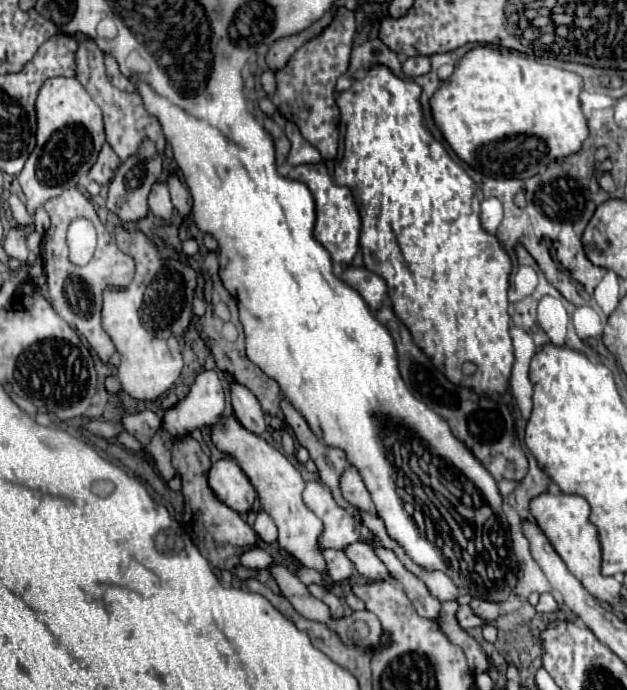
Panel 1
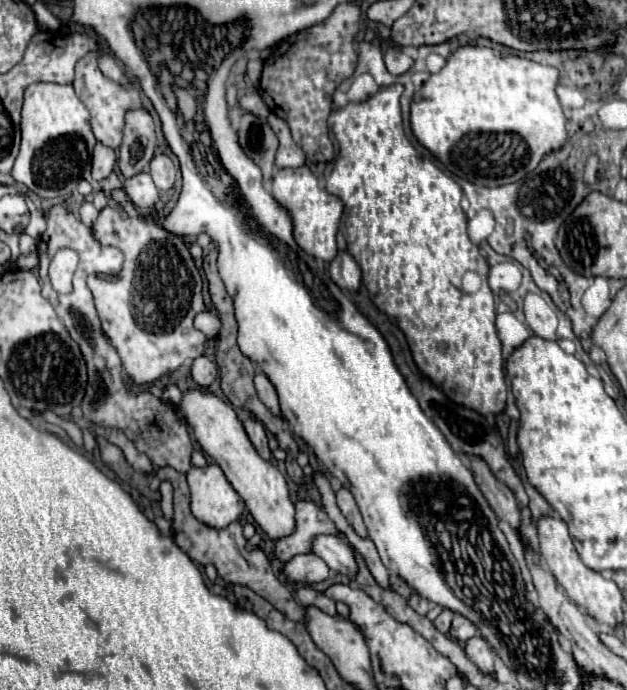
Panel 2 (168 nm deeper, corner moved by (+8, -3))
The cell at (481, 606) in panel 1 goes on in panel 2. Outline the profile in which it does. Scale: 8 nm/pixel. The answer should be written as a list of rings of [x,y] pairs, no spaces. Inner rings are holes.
[[[455,614],[455,616],[453,616],[453,622],[451,622],[449,634],[451,634],[457,642],[465,642],[465,640],[469,640],[469,638],[473,638],[473,636],[477,634],[477,628],[475,628],[469,620],[465,620],[463,616]]]

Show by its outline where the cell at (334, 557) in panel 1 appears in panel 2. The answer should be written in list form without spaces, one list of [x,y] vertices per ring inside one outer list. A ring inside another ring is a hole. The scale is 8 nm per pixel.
[[[297,554],[293,556],[289,562],[285,562],[283,568],[285,576],[293,582],[323,582],[329,576],[329,568],[327,564],[313,554]]]

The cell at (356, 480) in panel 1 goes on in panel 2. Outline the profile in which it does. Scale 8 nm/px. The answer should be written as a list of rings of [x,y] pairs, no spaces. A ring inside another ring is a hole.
[[[341,488],[341,490],[337,492],[337,506],[339,506],[339,510],[343,512],[343,516],[347,518],[347,522],[353,526],[353,530],[355,530],[361,538],[367,538],[367,528],[365,528],[365,524],[363,524],[363,520],[361,520],[361,512],[359,512],[359,508],[357,508],[357,504],[355,504],[355,500],[353,500],[353,496],[351,496],[349,490]]]

